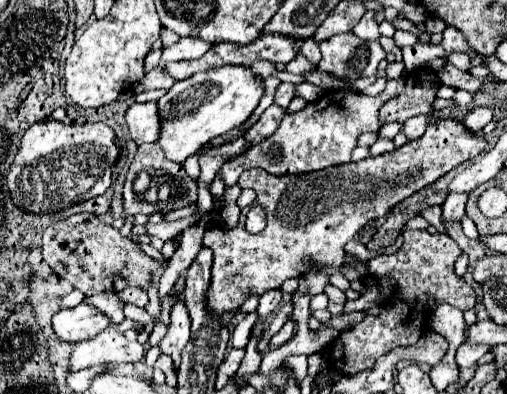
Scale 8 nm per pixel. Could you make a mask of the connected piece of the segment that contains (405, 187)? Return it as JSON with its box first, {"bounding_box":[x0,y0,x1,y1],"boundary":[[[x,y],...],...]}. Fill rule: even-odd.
{"bounding_box":[205,118,489,318],"boundary":[[[445,118],[429,122],[419,140],[377,158],[295,176],[269,176],[269,172],[261,168],[245,170],[239,176],[239,186],[251,186],[257,192],[255,202],[241,210],[235,228],[209,226],[205,230],[205,246],[209,246],[215,256],[207,292],[207,312],[221,318],[239,308],[251,294],[261,296],[263,292],[281,288],[289,278],[303,276],[309,270],[303,258],[339,268],[345,260],[343,246],[357,236],[369,220],[385,216],[405,198],[489,148],[489,142],[469,132],[463,122]],[[257,204],[267,212],[267,228],[261,234],[249,234],[243,222],[250,206]]]}

